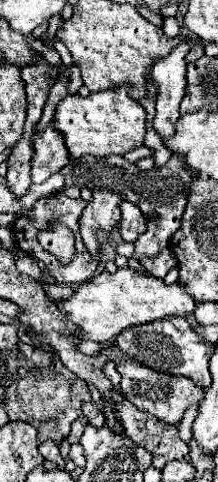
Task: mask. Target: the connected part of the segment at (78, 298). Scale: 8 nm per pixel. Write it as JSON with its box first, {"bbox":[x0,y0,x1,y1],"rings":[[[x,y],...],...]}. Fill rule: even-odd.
{"bbox":[56,269,194,343],"rings":[[[118,269],[116,273],[102,271],[78,285],[68,299],[58,299],[56,305],[78,327],[80,339],[92,339],[96,343],[106,343],[124,329],[140,323],[174,315],[184,317],[194,311],[194,299],[184,291],[182,285],[164,285],[164,281],[152,279],[148,273],[140,275],[132,269]]]}

